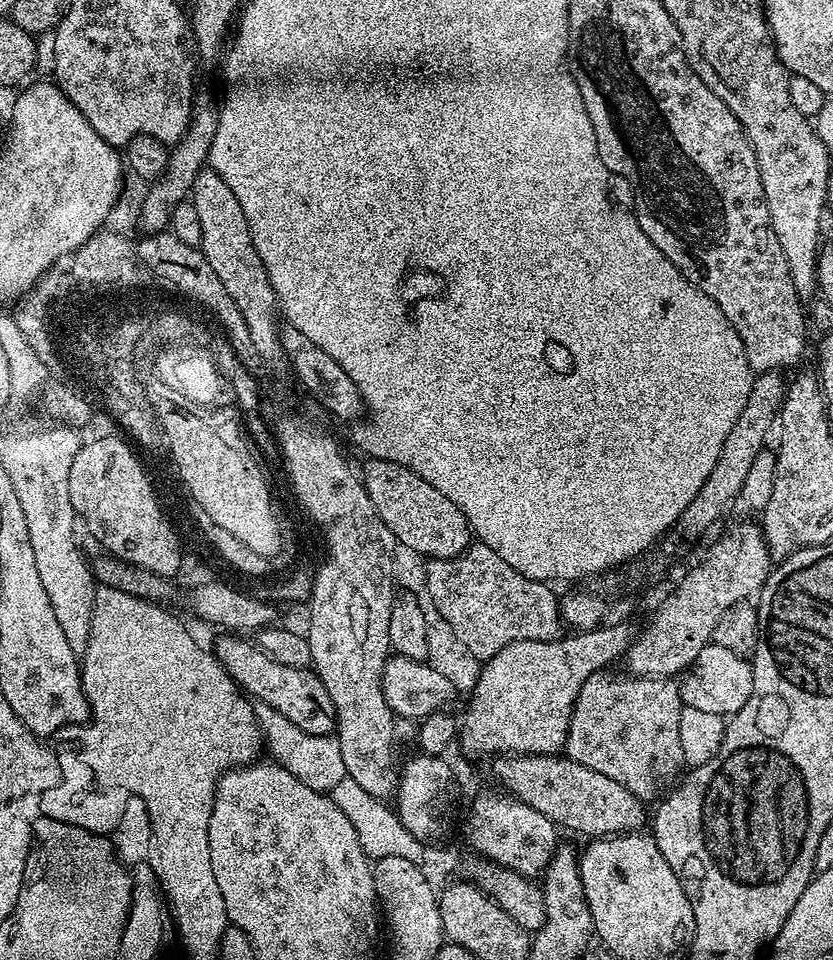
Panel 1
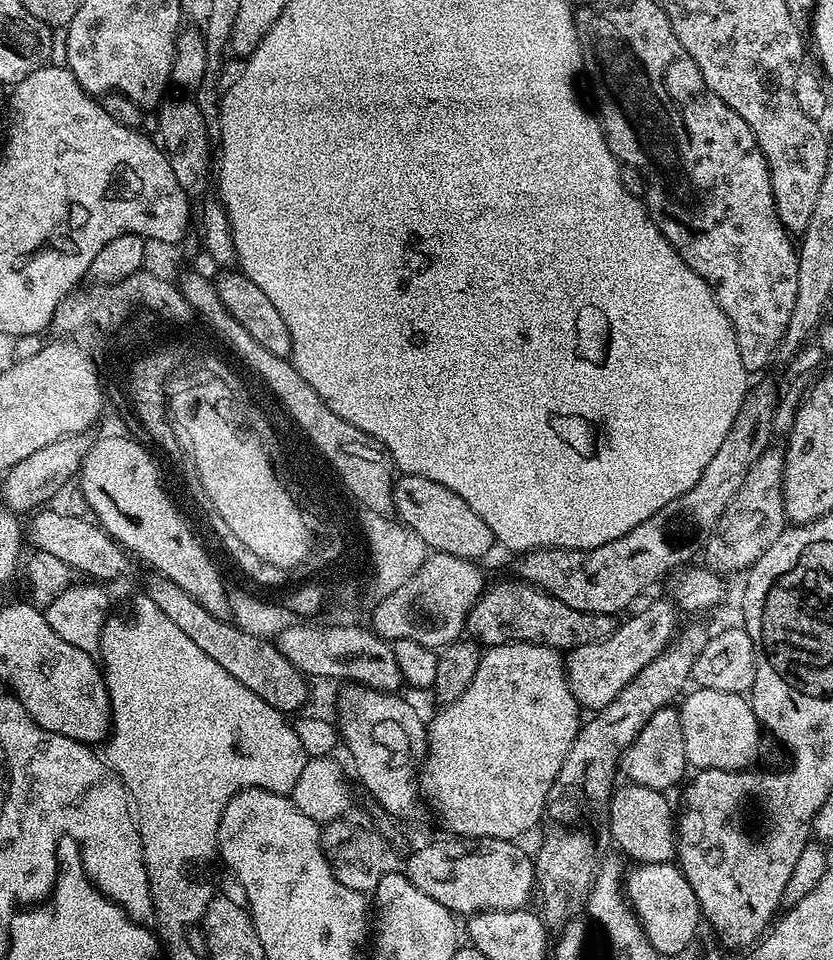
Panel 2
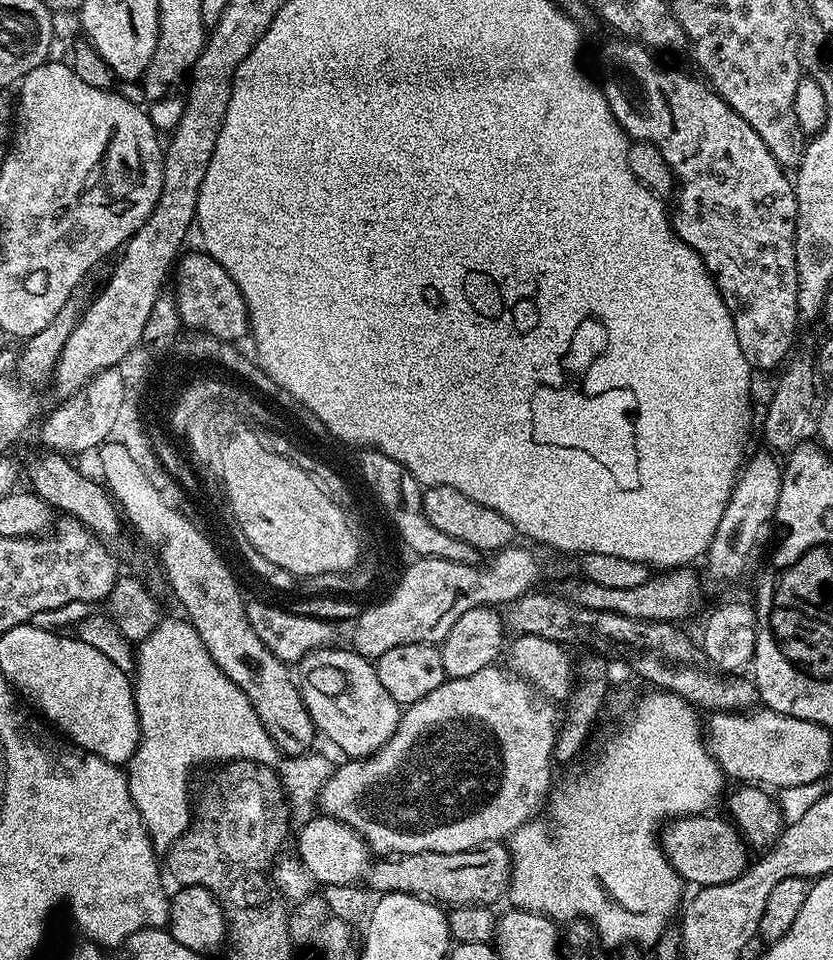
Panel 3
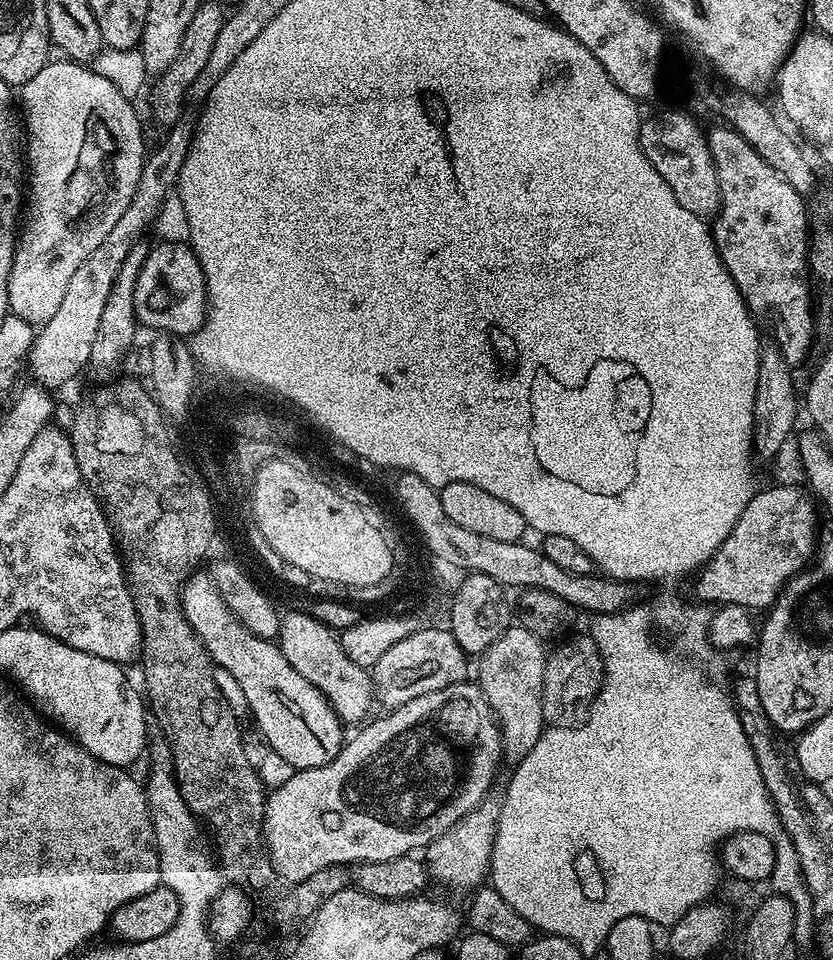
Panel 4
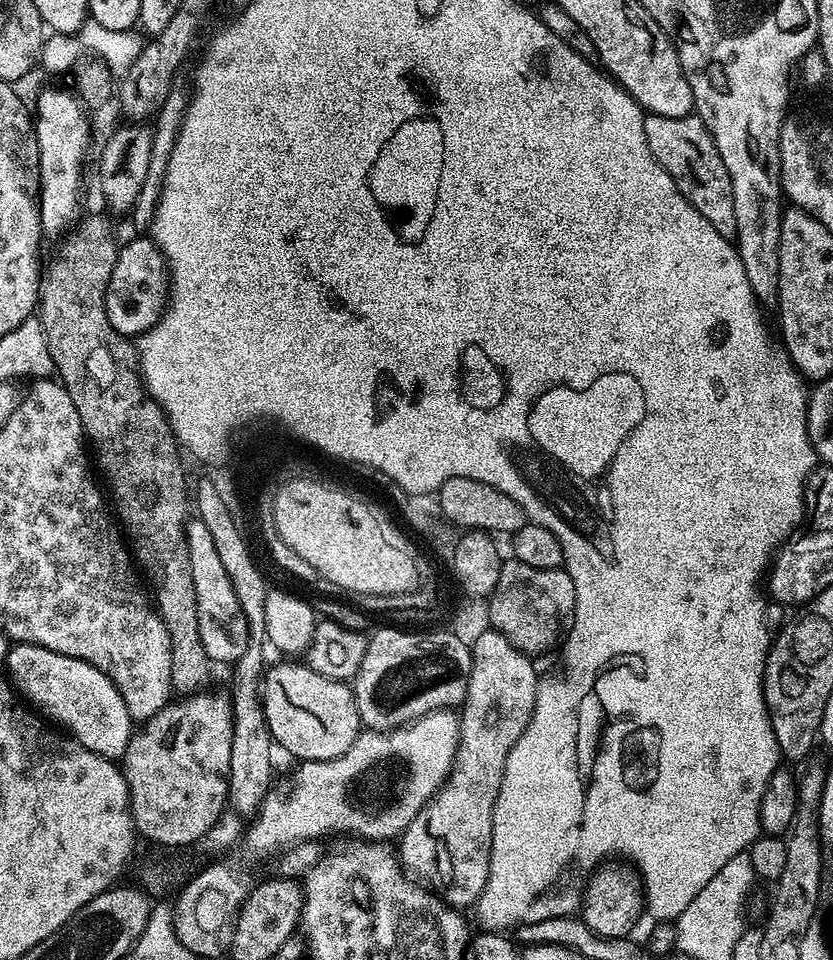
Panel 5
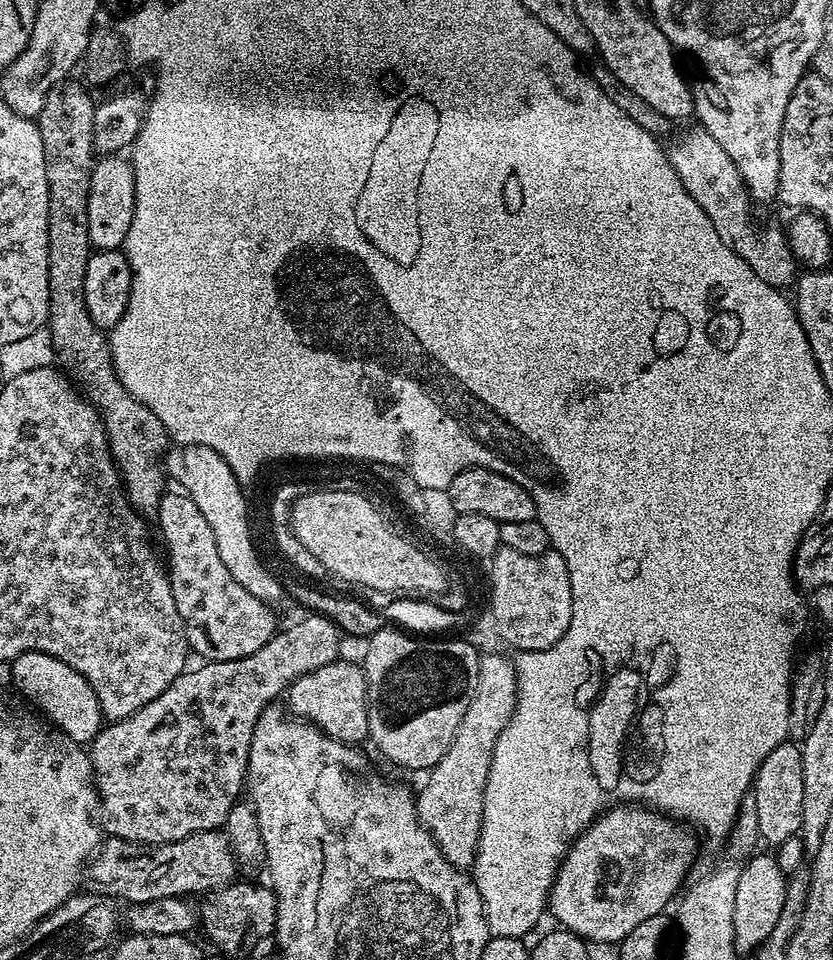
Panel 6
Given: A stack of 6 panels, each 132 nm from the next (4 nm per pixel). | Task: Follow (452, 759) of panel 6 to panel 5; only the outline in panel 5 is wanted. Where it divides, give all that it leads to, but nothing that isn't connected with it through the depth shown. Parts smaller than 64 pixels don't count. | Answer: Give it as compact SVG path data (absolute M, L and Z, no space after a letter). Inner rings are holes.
M489 630L479 635L471 650L472 673L466 698L458 712L460 748L456 751L452 772L431 802L420 811L418 818L414 818L414 822L410 822L410 826L398 840L399 855L413 864L413 868L410 868L411 875L417 881L427 882L429 885L444 884L442 899L445 905L457 910L467 909L467 904L475 905L486 886L486 878L490 874L490 846L494 834L494 806L502 790L506 758L510 758L510 750L514 750L518 738L522 738L526 726L532 720L538 683L536 668L531 664L533 661L530 656L520 652L498 631Z

